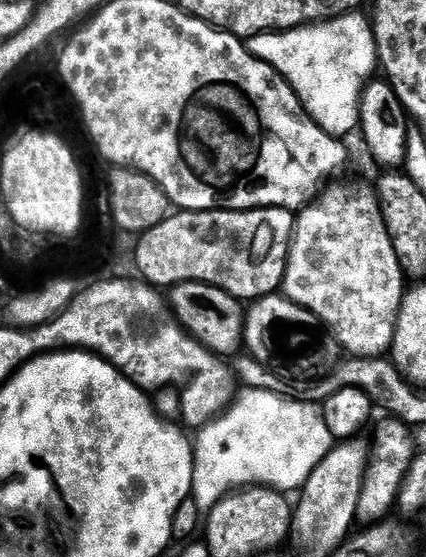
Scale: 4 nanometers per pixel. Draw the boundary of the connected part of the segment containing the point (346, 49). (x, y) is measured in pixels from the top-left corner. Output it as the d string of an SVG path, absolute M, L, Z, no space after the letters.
M358 20L354 28L340 32L330 29L330 26L316 24L294 30L259 34L253 38L258 54L260 49L259 57L287 78L292 76L292 72L305 70L308 62L306 55L314 56L317 74L326 78L322 84L324 100L318 101L308 114L317 126L336 139L346 138L346 135L359 129L364 87L373 77L371 74L374 68L376 70L378 66L375 36L371 25L367 21L364 23Z

